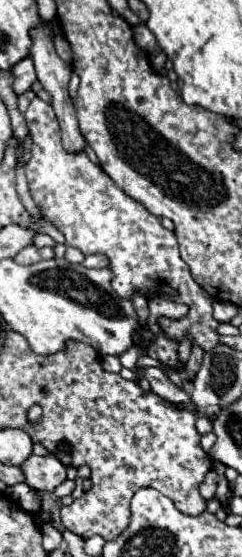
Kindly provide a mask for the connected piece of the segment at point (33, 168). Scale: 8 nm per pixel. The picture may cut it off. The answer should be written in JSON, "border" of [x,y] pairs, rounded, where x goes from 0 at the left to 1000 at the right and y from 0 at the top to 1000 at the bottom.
{"border":[[[136,176],[112,201],[112,226],[128,241],[128,284],[103,298],[120,338],[153,359],[178,388],[269,424],[269,438],[326,445],[343,456],[426,456],[450,463],[467,496],[467,521],[541,539],[558,528],[607,539],[674,531],[715,542],[748,542],[781,560],[740,571],[649,571],[674,600],[698,610],[748,614],[781,603],[789,618],[864,632],[905,618],[897,589],[913,578],[880,571],[880,539],[798,503],[781,478],[740,460],[723,417],[674,409],[657,388],[624,384],[583,363],[525,352],[401,294],[384,294],[360,273],[277,273],[252,259],[252,233],[211,187],[169,176]]]}

